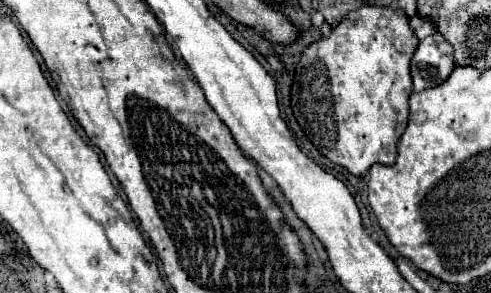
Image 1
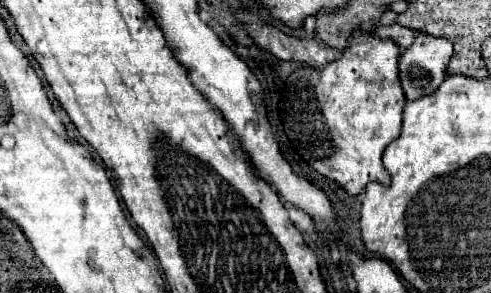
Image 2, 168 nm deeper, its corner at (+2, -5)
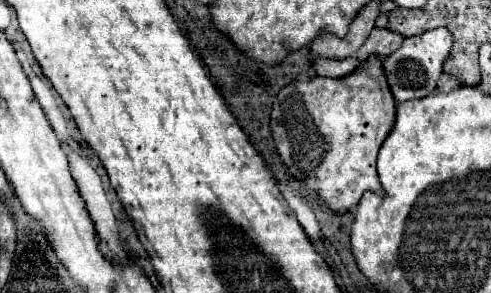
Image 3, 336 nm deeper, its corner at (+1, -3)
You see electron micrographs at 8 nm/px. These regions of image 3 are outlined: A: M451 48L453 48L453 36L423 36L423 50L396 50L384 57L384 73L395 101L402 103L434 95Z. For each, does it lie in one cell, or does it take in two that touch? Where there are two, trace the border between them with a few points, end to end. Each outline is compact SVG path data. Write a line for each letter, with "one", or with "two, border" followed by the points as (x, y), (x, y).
A: one

